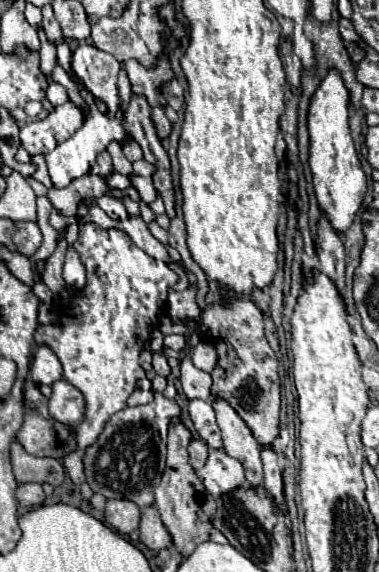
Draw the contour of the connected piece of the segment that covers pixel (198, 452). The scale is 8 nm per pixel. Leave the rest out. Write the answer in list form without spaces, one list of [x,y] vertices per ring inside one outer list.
[[[192,440],[190,446],[188,446],[188,452],[190,452],[190,464],[194,470],[200,470],[206,462],[206,456],[208,456],[208,448],[202,440]]]

